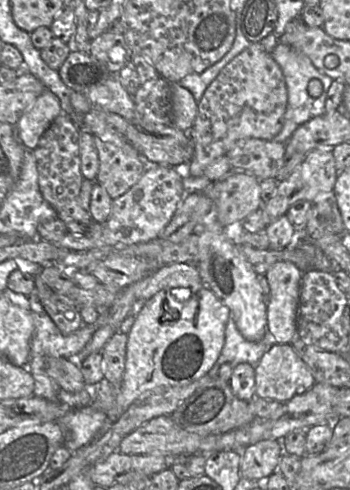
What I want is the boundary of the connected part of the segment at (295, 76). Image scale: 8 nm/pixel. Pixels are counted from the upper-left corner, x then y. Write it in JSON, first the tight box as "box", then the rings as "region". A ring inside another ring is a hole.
{"box":[270,43,334,143],"region":[[[278,43],[276,48],[270,54],[280,66],[287,87],[287,108],[284,115],[283,126],[281,131],[272,139],[272,141],[286,143],[300,125],[326,112],[325,103],[327,93],[334,80],[320,72],[305,54],[289,45]],[[312,79],[318,79],[322,83],[322,93],[318,97],[311,97],[308,94],[308,83]]]}

